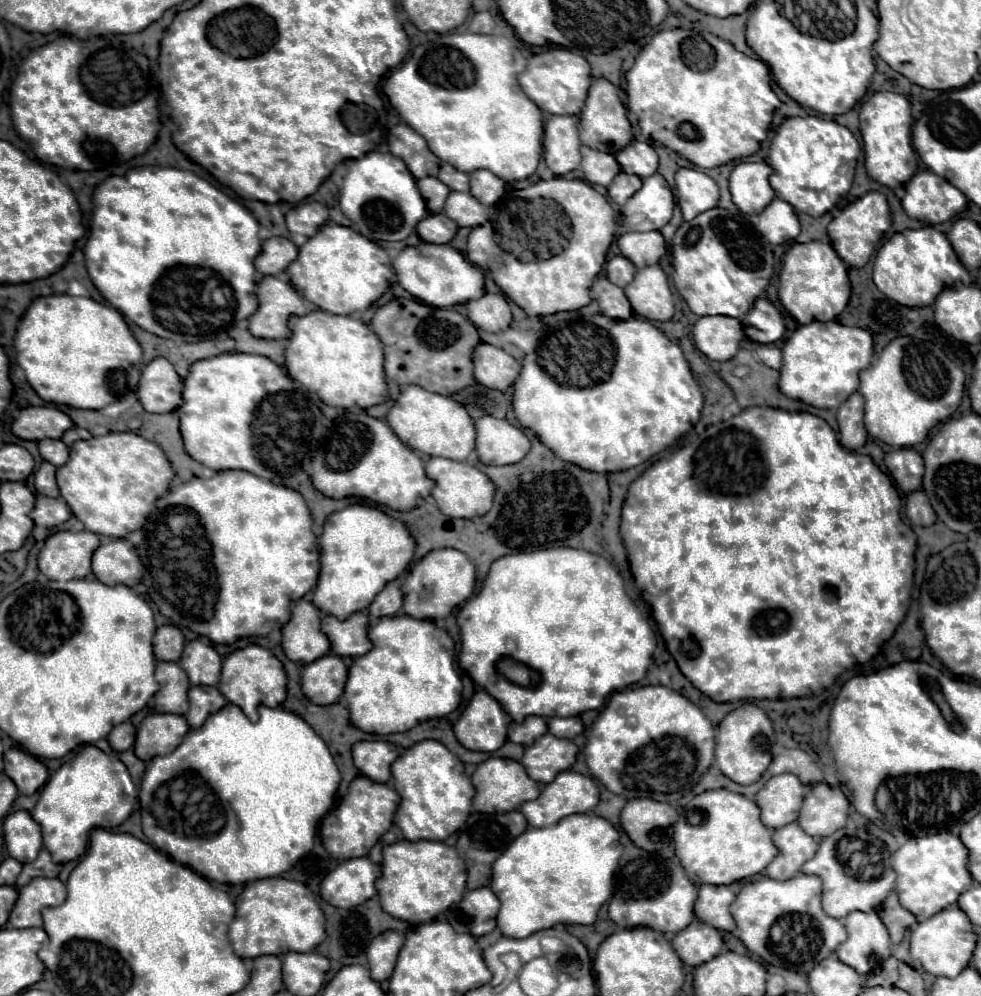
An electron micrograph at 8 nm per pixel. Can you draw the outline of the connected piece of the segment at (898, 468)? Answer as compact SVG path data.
M896 449L884 457L886 469L904 493L920 489L924 475L924 459L912 449Z

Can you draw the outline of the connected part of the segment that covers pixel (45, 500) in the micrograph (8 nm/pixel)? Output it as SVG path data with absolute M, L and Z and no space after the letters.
M40 495L30 517L40 527L56 527L56 525L62 525L64 521L68 521L70 511L68 511L68 505L64 503L64 499L60 499L60 497L52 499L52 497Z

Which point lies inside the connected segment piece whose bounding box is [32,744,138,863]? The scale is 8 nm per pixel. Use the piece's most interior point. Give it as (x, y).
(84, 793)

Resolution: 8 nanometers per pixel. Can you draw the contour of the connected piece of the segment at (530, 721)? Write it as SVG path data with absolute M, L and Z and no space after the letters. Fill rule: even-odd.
M526 717L522 723L510 723L508 739L520 745L532 745L540 735L548 731L544 717Z

